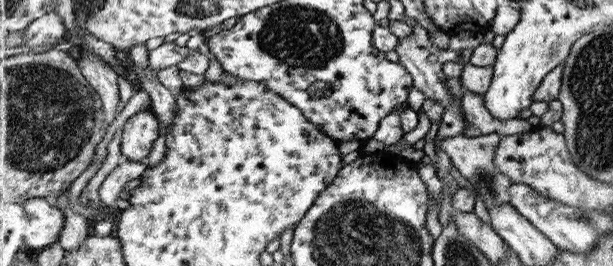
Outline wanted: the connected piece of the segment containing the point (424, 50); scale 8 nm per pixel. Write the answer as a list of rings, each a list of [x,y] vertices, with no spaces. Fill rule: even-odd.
[[[418,24],[413,26],[412,31],[413,34],[409,38],[398,40],[396,53],[400,56],[400,64],[413,75],[413,86],[420,90],[426,99],[432,99],[439,102],[442,109],[458,106],[458,112],[460,112],[462,122],[464,122],[464,127],[466,127],[467,122],[465,113],[462,110],[461,101],[455,100],[455,98],[448,93],[448,89],[446,89],[444,83],[446,76],[442,73],[442,65],[446,64],[446,62],[458,62],[465,65],[472,58],[472,52],[474,52],[474,50],[442,50],[430,42],[428,30],[421,25]]]

